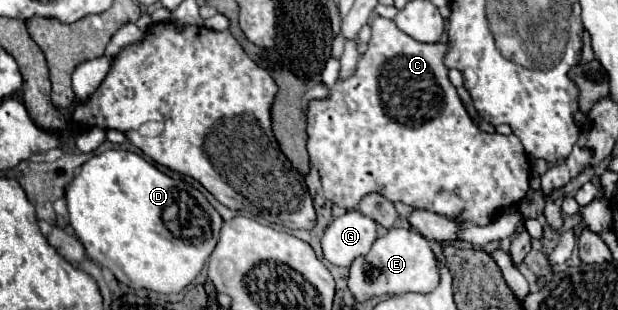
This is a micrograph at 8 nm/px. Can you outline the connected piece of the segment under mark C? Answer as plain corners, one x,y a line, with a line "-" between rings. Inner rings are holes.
375,17
371,21
371,39
367,43
367,51
363,55
359,55
359,63
357,69
351,77
347,79
337,79
337,83
329,89
329,97
325,97
323,101
311,101
309,103
309,111
307,111
307,149
309,149
309,157
311,163
317,167
319,175
321,175
321,183
323,183
323,193
325,197
343,207
343,209
355,209
359,205
359,201
369,195
369,193
379,193
389,201
401,201
405,205
411,205
413,209
427,209
439,215
447,215
447,217
455,217
461,219
465,223
475,223
475,225
489,225
493,215
499,213
501,209
511,207
513,203
519,203
527,189
529,189
529,177
531,177
531,163
527,161
525,149
521,145
521,141
515,135
489,135
485,131
481,131
469,117
465,105
461,103
457,89
451,85
447,73
449,69
445,67
443,59
447,55
447,49
451,47
449,41
437,41
437,43
421,43
415,41
413,37
409,37
407,33
403,33
395,21
391,19
383,19
383,17

